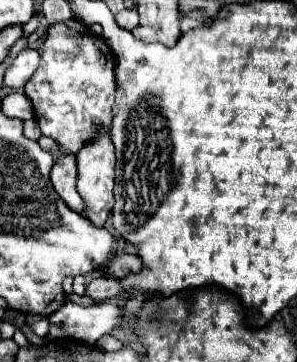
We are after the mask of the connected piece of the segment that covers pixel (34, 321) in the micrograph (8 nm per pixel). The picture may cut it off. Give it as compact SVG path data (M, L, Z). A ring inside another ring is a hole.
M31 314L27 315L26 324L36 335L42 338L44 338L48 333L50 326L50 322L47 317Z

